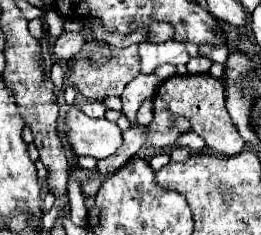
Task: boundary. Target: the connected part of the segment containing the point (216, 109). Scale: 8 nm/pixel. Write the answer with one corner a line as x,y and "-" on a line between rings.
173,75
169,77
159,91
155,93
155,119
153,129
165,129
169,125
171,117
181,113
183,117
189,117
193,121
193,131
205,139
207,147
213,149
219,155
231,157
243,151
245,141
239,135
237,127
233,125
223,99
223,85
219,79
211,75

